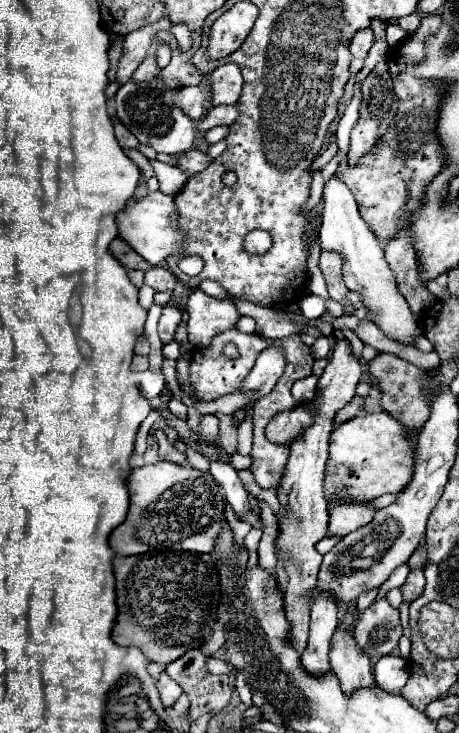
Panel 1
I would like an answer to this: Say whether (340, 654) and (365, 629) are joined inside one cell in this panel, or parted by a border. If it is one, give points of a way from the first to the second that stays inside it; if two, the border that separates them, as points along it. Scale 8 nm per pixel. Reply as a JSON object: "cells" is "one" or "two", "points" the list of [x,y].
{"cells":"two","points":[[353,629],[353,637],[357,649],[360,649],[361,653],[369,655],[369,657],[371,658],[371,664]]}

